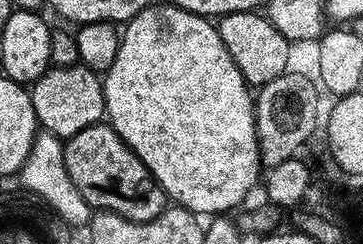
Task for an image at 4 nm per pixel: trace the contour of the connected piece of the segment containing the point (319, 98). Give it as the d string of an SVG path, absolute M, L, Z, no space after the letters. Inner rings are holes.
M297 39L292 40L288 53L287 71L301 74L306 83L312 84L312 95L309 109L302 117L301 125L296 125L293 136L289 136L289 130L283 128L283 124L275 120L273 124L273 90L266 90L262 85L255 98L257 138L259 139L259 153L262 163L266 167L277 166L289 158L296 157L297 151L316 131L324 133L329 124L329 117L333 114L333 109L337 106L340 96L334 94L329 89L321 75L321 48L318 40ZM273 150L281 152L273 152Z

